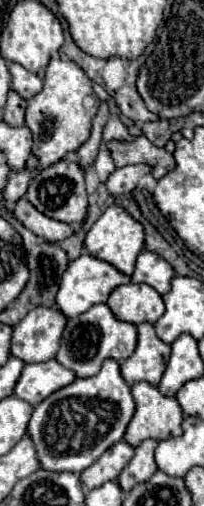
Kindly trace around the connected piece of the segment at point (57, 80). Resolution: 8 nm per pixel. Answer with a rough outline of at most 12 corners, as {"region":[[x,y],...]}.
{"region":[[53,58],[27,102],[39,170],[91,134],[99,100],[73,60]]}

